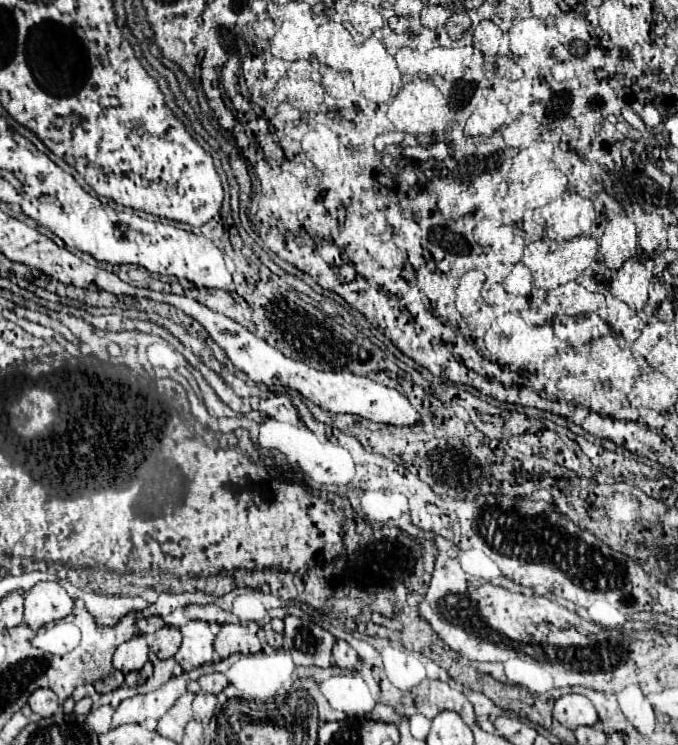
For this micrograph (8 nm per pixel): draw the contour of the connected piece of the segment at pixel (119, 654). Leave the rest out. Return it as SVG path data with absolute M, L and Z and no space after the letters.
M135 635L131 641L125 641L117 647L113 654L113 667L123 671L125 675L129 671L139 671L147 663L149 645L143 635Z

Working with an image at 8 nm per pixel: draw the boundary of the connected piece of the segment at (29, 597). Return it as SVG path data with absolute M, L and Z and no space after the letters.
M57 581L37 583L25 593L25 623L39 629L45 623L63 619L73 611L73 599Z

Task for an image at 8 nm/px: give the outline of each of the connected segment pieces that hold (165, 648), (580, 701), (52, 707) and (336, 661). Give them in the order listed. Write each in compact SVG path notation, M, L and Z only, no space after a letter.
M161 627L155 633L155 639L151 643L151 651L159 657L159 659L169 659L175 655L175 651L179 649L181 643L181 633L175 627Z
M567 693L559 697L553 707L553 717L569 729L577 729L579 725L591 727L599 719L593 703L585 695L577 695L577 693Z
M37 689L29 697L29 707L33 713L39 713L41 717L51 717L57 709L57 695L51 689Z
M337 639L333 645L333 665L343 667L343 669L357 669L359 667L359 657L357 657L355 649L343 639Z

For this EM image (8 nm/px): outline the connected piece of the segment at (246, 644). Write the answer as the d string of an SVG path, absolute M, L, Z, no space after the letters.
M241 623L223 625L213 645L219 657L229 657L231 653L259 653L261 651L261 643L259 643L259 637L255 635L255 629Z

